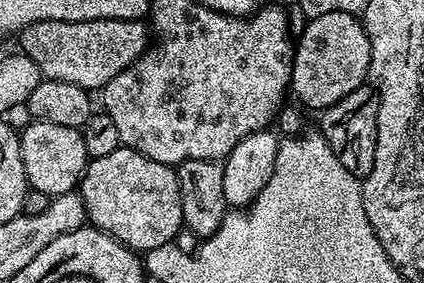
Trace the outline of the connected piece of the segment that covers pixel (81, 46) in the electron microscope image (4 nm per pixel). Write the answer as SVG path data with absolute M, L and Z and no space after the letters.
M143 19L138 20L87 20L62 22L39 20L20 29L19 51L38 66L41 77L58 82L74 82L89 90L103 90L110 78L118 78L122 70L131 66L148 49L150 28Z

